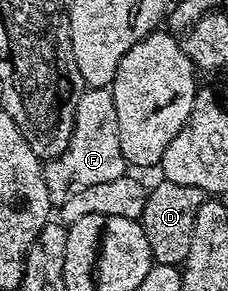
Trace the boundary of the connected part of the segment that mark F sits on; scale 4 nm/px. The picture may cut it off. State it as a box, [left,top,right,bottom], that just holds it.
[43,88,128,207]

